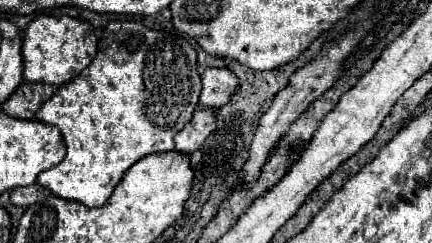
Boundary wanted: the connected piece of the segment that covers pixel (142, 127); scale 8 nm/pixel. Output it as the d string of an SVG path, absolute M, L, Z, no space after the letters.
M110 22L94 62L82 70L80 76L62 84L36 112L36 120L56 126L66 142L66 158L58 166L42 172L38 176L38 184L58 198L100 208L132 164L148 154L174 150L174 136L190 122L198 104L200 88L196 50L186 38L170 33L162 36L142 26L142 22Z

